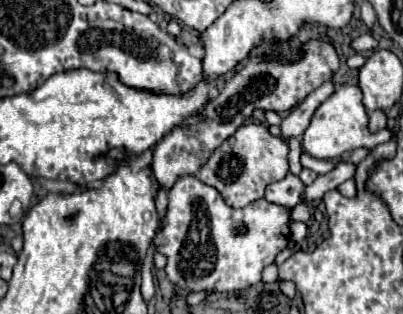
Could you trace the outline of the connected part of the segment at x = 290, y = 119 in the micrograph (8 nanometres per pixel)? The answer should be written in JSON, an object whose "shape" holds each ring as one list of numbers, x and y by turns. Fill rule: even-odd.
{"shape":[[326,81,326,83,320,85,316,91,312,91,300,105,296,105,294,109,290,109,288,115,284,115,282,125,280,125,282,137,284,137,284,139,302,137,304,129,310,125,310,119,312,119,316,107,318,107,324,99,328,99,332,93,334,93,334,85,332,85,330,81]]}

